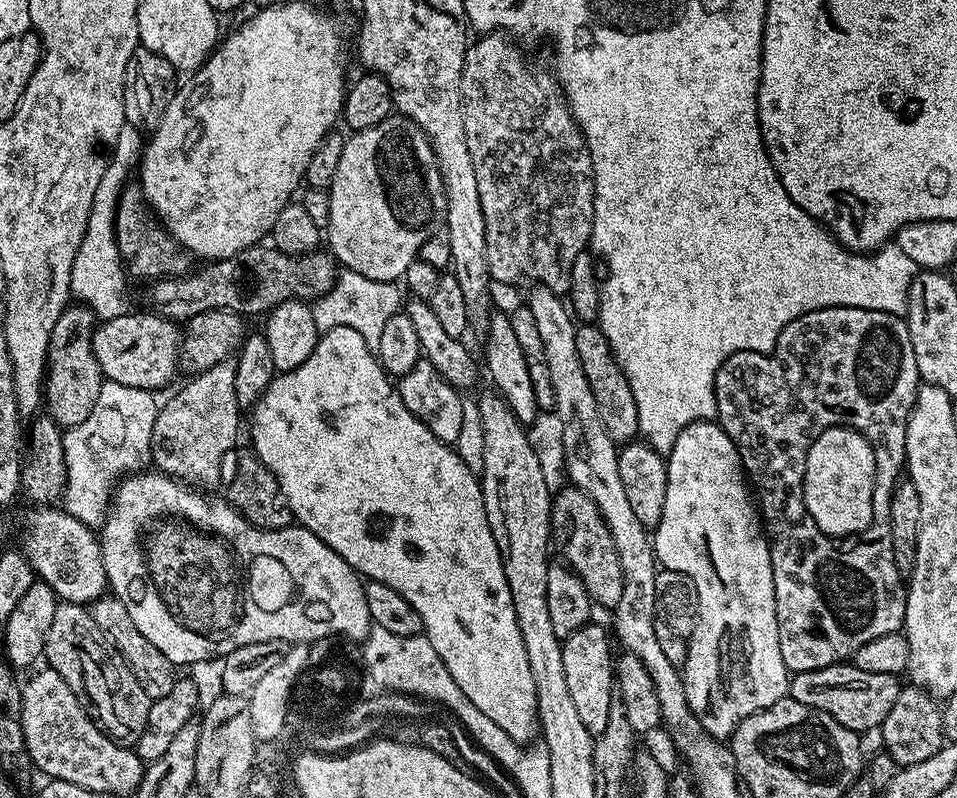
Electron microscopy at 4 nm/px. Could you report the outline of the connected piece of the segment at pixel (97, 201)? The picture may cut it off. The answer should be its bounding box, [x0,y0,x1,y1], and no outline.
[69,166,130,320]

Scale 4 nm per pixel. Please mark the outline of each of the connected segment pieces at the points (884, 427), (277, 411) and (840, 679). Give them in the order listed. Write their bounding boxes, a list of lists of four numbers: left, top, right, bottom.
[[716,308,912,444],[250,326,483,592],[790,662,902,734]]

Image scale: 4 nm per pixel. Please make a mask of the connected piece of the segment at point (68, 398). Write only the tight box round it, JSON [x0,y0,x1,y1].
[42,307,102,430]

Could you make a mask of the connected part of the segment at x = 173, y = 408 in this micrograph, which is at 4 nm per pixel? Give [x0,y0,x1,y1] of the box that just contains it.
[150,362,241,476]

